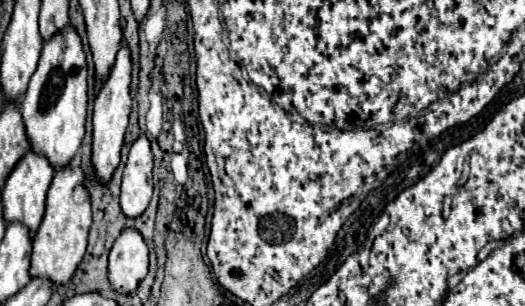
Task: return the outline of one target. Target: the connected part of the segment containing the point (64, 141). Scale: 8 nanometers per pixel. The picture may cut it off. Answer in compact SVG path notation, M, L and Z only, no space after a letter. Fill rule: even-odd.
M68 24L66 28L58 30L50 40L44 42L38 68L32 74L28 90L24 92L20 102L30 148L46 156L54 168L68 166L76 156L84 138L86 106L88 106L86 54L82 50L82 40L76 28Z

